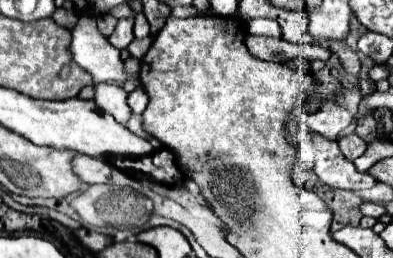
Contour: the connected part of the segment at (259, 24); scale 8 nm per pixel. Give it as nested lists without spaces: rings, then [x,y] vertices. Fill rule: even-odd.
[[[254,19],[248,23],[248,31],[254,35],[280,35],[280,25],[274,19]]]

